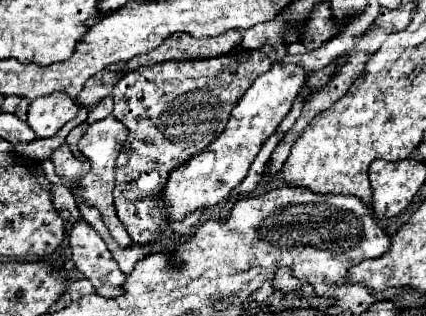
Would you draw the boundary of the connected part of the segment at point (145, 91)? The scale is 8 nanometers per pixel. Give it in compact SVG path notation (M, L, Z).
M251 51L245 63L237 63L235 59L229 59L229 55L201 61L165 61L129 71L113 87L113 117L129 129L127 143L115 163L113 197L117 217L133 243L147 245L171 237L189 239L189 235L193 235L203 211L195 211L189 219L181 219L181 223L169 223L169 227L161 231L165 215L161 215L161 209L157 207L157 195L161 195L169 171L175 171L179 163L205 151L205 147L221 135L237 99L241 99L251 83L267 73L271 65L273 61L263 51Z

